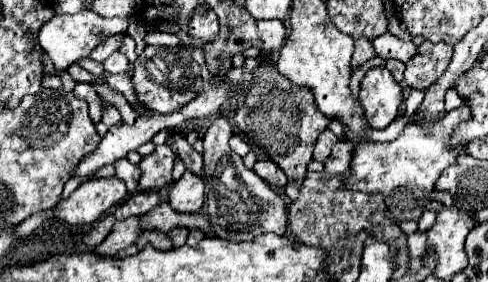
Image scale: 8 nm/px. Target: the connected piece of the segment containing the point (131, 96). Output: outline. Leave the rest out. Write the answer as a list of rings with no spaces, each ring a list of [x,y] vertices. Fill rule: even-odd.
[[[106,73],[104,79],[98,79],[98,83],[108,83],[112,89],[120,91],[132,106],[139,105],[132,79],[128,75],[110,75],[110,73]]]

